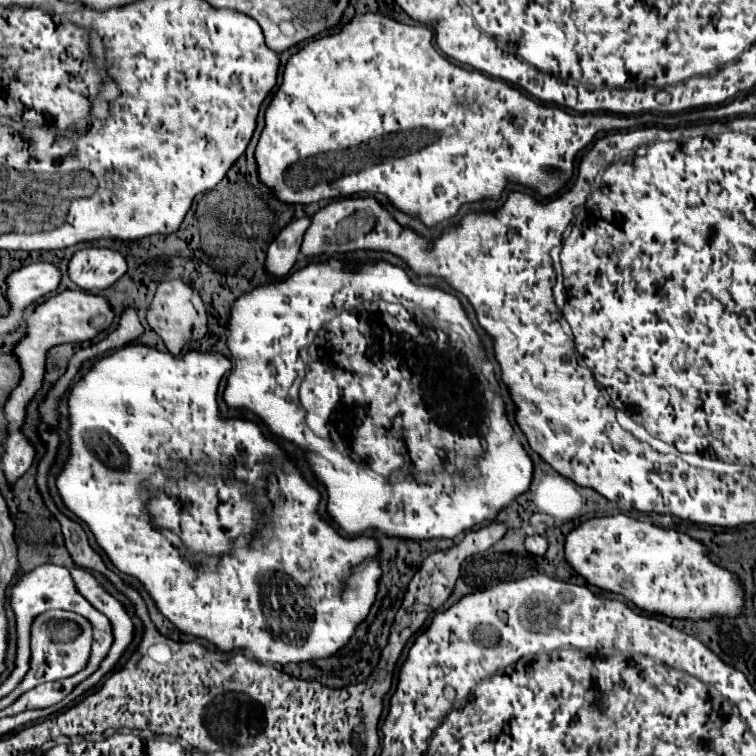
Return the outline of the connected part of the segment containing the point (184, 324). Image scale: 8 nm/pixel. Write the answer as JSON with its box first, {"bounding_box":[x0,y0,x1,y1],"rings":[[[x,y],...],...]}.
{"bounding_box":[147,279,207,356],"rings":[[[180,279],[159,283],[153,304],[147,312],[147,320],[149,326],[163,338],[167,350],[175,356],[181,354],[191,340],[199,340],[207,332],[207,312],[197,290],[193,290],[189,284]]]}

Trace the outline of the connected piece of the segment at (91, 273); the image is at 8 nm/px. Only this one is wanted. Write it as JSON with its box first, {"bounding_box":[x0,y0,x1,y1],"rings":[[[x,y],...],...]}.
{"bounding_box":[69,248,127,292],"rings":[[[83,248],[69,260],[69,278],[87,292],[101,292],[109,288],[127,272],[125,258],[109,248]]]}

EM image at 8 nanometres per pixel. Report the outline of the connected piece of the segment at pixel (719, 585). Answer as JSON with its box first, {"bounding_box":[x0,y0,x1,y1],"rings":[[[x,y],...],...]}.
{"bounding_box":[565,514,743,620],"rings":[[[617,514],[611,518],[593,518],[569,532],[565,540],[565,558],[589,584],[623,594],[645,612],[693,620],[707,620],[711,616],[723,616],[727,612],[729,616],[731,612],[735,612],[735,616],[741,614],[743,592],[739,586],[739,578],[733,572],[727,572],[711,562],[701,542],[689,538],[687,534],[659,528],[651,522],[641,522],[625,514]]]}

